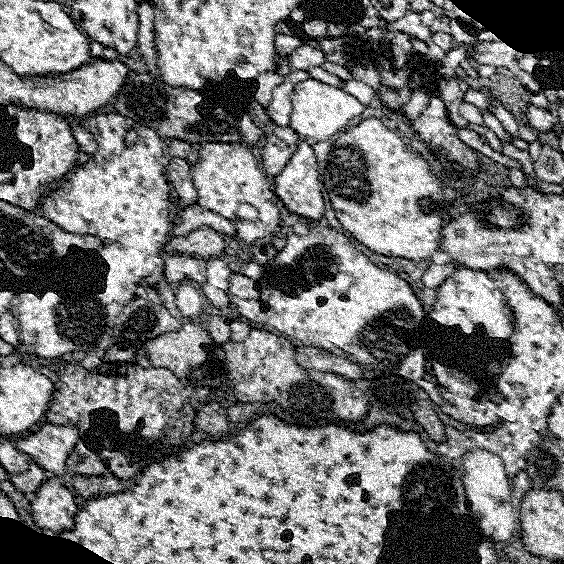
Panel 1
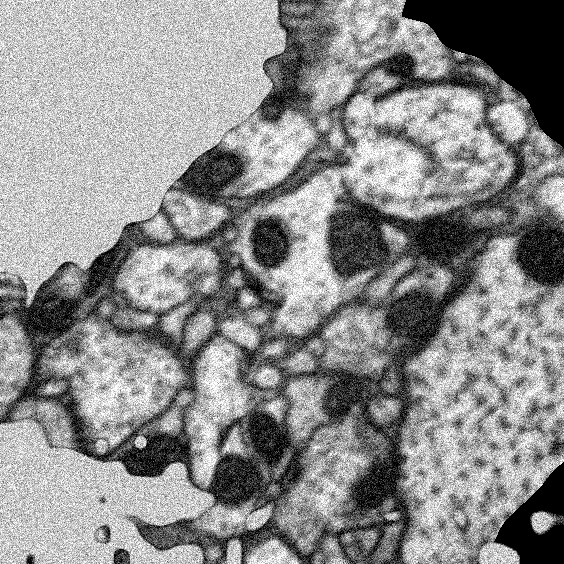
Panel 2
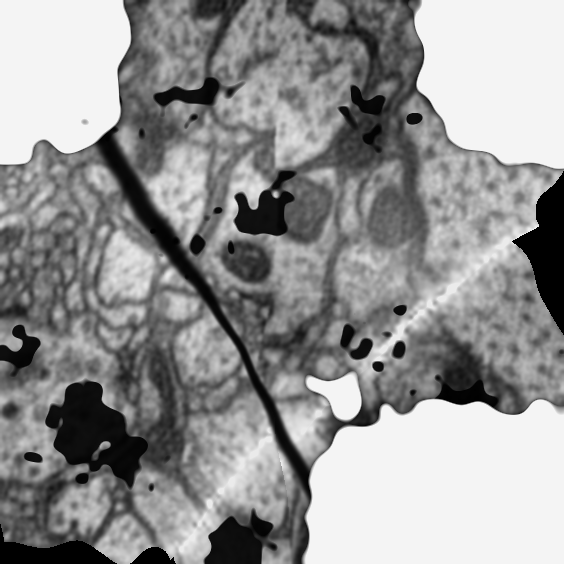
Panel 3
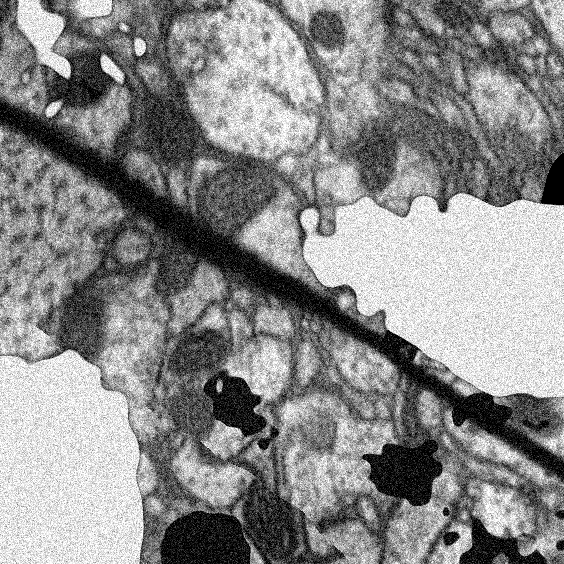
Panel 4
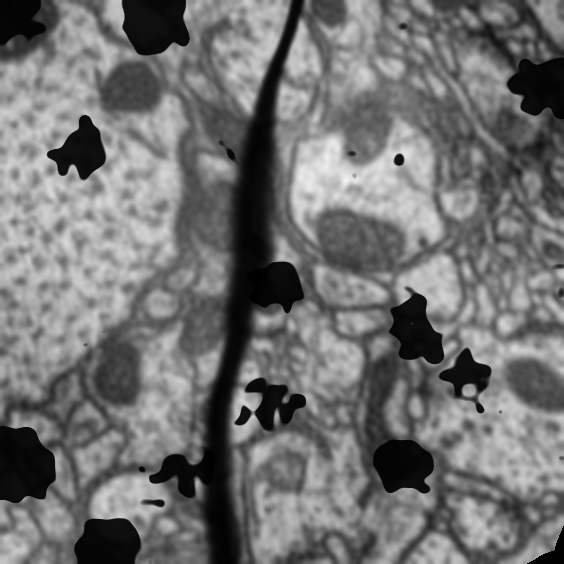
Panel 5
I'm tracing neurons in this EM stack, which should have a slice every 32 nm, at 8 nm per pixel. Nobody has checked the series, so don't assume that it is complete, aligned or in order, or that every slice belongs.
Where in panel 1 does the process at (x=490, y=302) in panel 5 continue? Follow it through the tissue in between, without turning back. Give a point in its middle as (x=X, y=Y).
(x=305, y=57)

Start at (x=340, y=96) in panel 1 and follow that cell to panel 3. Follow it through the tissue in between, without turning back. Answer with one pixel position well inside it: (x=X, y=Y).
(x=126, y=272)

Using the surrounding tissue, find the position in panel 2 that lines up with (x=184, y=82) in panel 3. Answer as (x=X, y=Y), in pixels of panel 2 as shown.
(x=342, y=69)

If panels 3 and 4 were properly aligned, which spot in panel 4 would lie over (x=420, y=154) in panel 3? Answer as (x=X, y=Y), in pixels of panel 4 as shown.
(x=111, y=151)

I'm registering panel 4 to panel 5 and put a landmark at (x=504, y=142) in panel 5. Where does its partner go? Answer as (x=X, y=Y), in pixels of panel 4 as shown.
(x=506, y=163)

